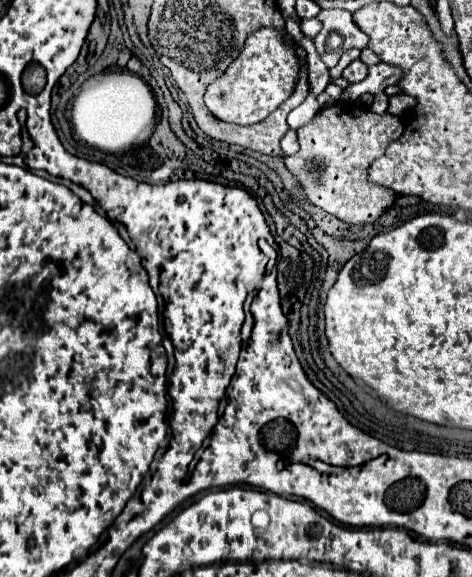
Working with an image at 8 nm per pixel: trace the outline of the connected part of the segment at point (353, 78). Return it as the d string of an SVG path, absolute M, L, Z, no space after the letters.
M354 60L342 72L342 78L348 82L362 82L366 76L368 76L368 66L362 60Z

